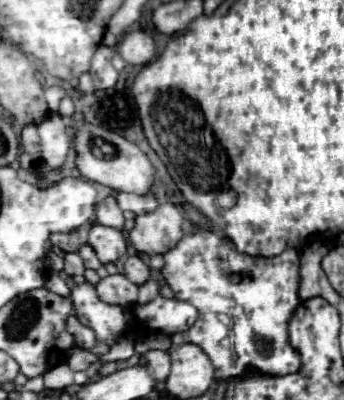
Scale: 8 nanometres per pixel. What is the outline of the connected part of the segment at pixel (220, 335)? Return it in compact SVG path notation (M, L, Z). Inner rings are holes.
M200 228L192 234L186 234L172 250L168 250L164 254L162 276L170 284L176 298L182 298L198 308L196 324L190 330L182 332L180 338L182 338L182 342L194 342L204 348L204 352L210 356L210 360L214 364L214 370L216 370L214 378L218 384L224 384L232 378L244 376L248 372L248 368L252 368L254 372L258 372L262 376L284 376L284 374L294 374L300 370L300 366L302 366L300 354L290 346L290 340L288 340L288 324L290 324L294 310L300 304L300 294L298 294L300 256L298 256L296 248L288 248L280 256L274 256L274 258L252 258L252 256L234 250L232 245L226 242L220 234ZM232 272L244 274L240 284L232 284L229 278ZM258 338L272 340L274 350L272 350L270 358L262 358L262 354L258 352ZM224 340L232 342L236 354L238 354L236 362L230 358L230 350L226 348Z

